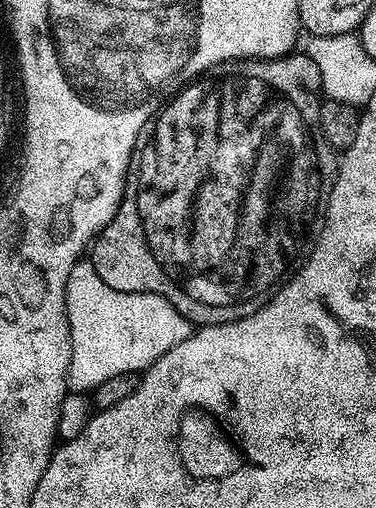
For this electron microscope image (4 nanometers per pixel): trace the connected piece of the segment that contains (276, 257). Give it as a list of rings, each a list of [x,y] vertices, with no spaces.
[[[292,51],[285,57],[272,57],[270,59],[227,61],[225,64],[218,66],[214,71],[208,72],[206,75],[192,81],[190,85],[180,89],[178,94],[172,97],[170,101],[166,102],[163,108],[159,110],[157,116],[154,118],[153,128],[140,136],[135,149],[131,152],[131,165],[127,169],[127,182],[123,188],[123,197],[119,200],[119,210],[117,211],[117,215],[100,231],[98,237],[95,238],[89,249],[89,260],[93,263],[97,275],[101,275],[101,279],[105,283],[109,283],[109,287],[113,287],[117,291],[125,291],[126,293],[156,293],[165,299],[169,299],[169,303],[173,303],[173,307],[177,307],[177,311],[181,311],[181,315],[185,315],[187,320],[195,327],[229,323],[230,321],[236,321],[237,319],[248,317],[257,312],[260,305],[267,304],[267,302],[274,297],[275,292],[279,290],[279,286],[287,280],[289,274],[296,268],[297,262],[304,256],[305,250],[312,244],[313,238],[316,236],[317,230],[320,228],[323,220],[323,214],[327,207],[327,200],[329,199],[331,188],[335,182],[337,157],[331,146],[328,145],[326,139],[323,138],[323,133],[319,129],[320,104],[321,71],[317,71],[317,63],[313,63],[313,59],[309,59],[306,52]]]

